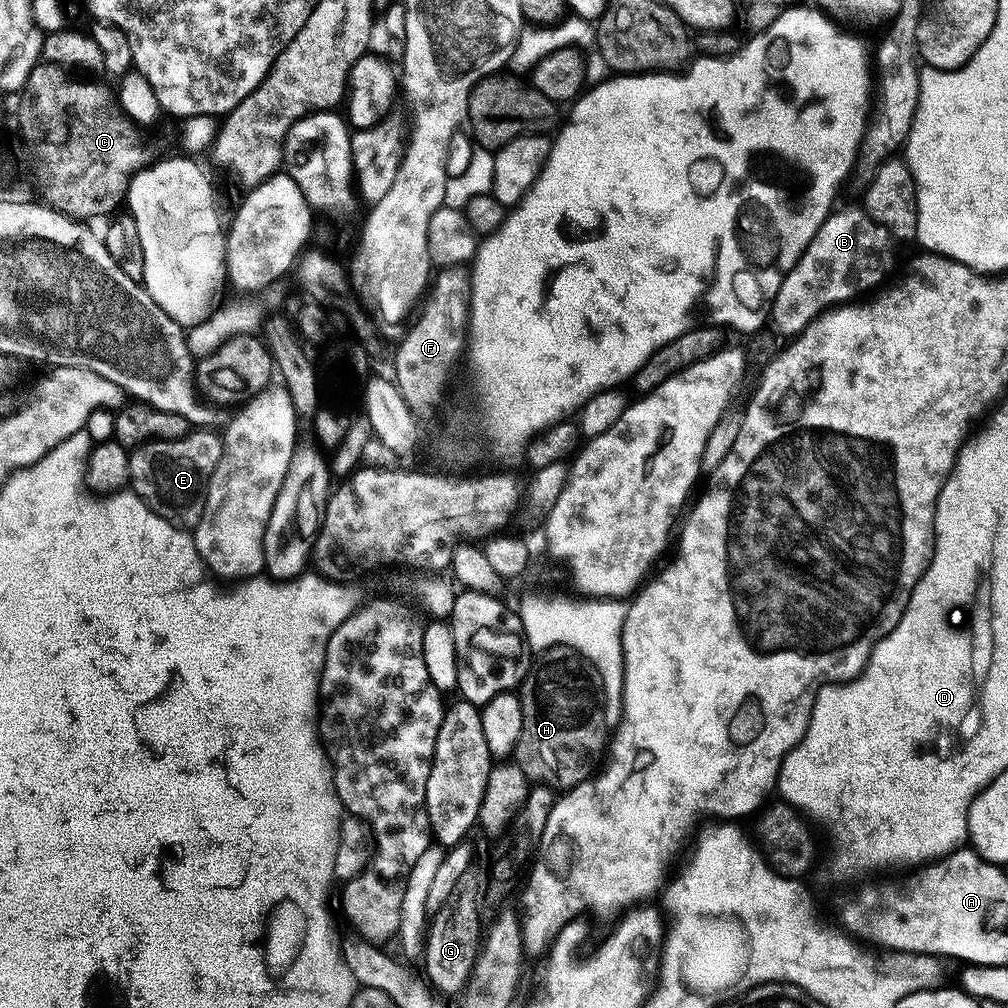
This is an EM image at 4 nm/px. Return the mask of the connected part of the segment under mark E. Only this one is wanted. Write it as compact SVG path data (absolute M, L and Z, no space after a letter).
M192 430L177 440L149 438L131 449L128 458L131 491L177 528L195 529L204 513L208 483L224 453L224 441L214 433Z

